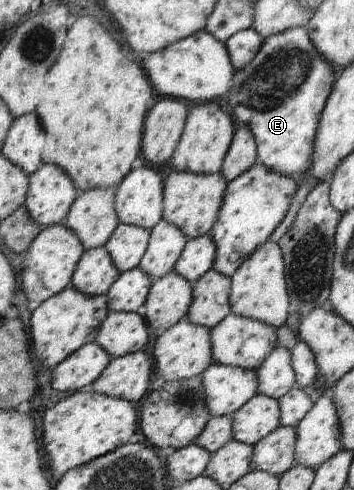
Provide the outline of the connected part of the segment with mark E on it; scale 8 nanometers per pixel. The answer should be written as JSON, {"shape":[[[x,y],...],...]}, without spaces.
{"shape":[[[305,27],[290,28],[263,39],[250,63],[234,72],[229,89],[231,100],[235,100],[233,116],[253,133],[259,164],[286,177],[310,171],[317,125],[335,82],[335,71],[317,52]]]}

